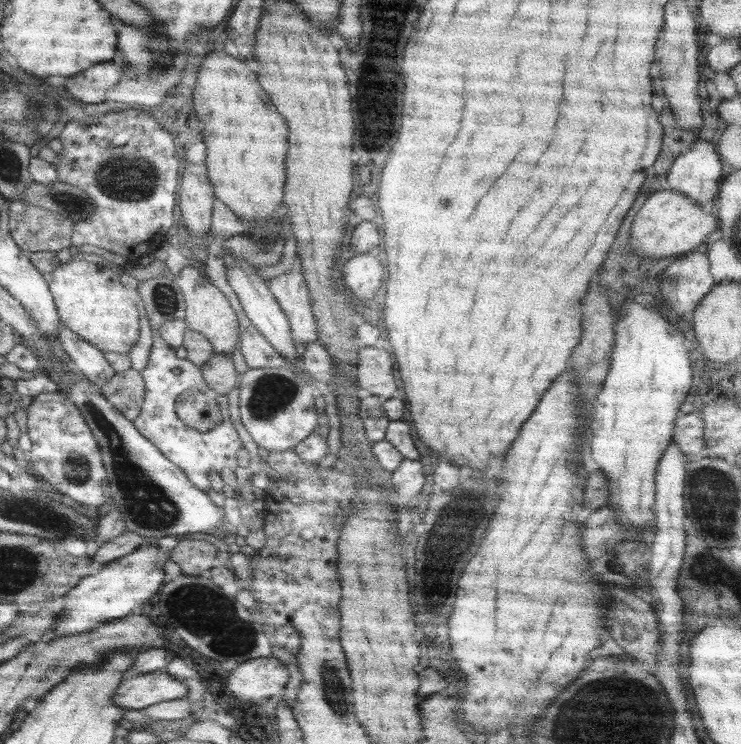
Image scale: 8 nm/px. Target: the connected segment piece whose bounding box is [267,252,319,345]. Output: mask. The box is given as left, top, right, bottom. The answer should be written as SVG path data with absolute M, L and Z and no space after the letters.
M296 252L292 268L267 282L272 297L288 317L295 344L310 344L319 335L317 318L312 312L310 292Z

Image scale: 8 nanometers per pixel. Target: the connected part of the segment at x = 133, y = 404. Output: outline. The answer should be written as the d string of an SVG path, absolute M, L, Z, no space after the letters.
M130 368L124 372L115 372L99 391L114 408L128 418L128 410L141 409L145 382L140 371Z

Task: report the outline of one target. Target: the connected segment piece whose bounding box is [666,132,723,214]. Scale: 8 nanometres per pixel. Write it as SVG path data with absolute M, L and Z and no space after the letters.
M701 132L694 144L676 158L666 176L669 189L697 202L698 206L701 206L702 210L708 214L716 213L716 199L723 178L722 162L714 148L715 146L711 143L708 133Z

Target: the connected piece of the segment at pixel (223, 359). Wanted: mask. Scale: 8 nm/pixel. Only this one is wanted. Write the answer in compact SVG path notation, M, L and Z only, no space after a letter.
M212 355L201 368L205 383L211 388L211 394L227 394L238 386L240 375L234 368L232 357Z

